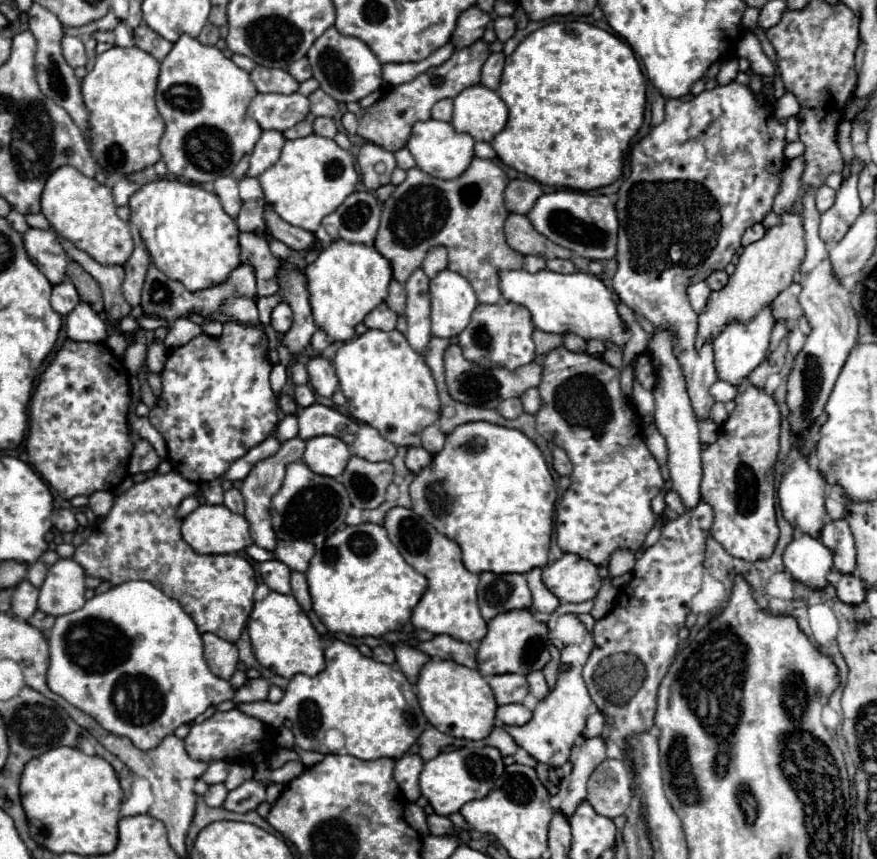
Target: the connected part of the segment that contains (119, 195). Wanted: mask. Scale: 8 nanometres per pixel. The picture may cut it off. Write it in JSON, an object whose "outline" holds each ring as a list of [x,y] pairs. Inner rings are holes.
{"outline":[[[119,179],[113,187],[111,187],[111,191],[113,191],[113,201],[115,201],[115,205],[127,205],[127,201],[129,201],[129,197],[135,193],[139,189],[139,185],[137,183],[133,183],[133,181],[129,181],[129,179]]]}

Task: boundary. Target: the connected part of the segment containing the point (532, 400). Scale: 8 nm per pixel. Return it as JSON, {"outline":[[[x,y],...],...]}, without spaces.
{"outline":[[[535,387],[523,391],[519,399],[521,399],[521,403],[523,403],[523,409],[525,409],[527,413],[531,413],[531,415],[535,415],[535,413],[539,411],[539,407],[541,407],[541,397],[539,397],[539,391],[537,391]]]}

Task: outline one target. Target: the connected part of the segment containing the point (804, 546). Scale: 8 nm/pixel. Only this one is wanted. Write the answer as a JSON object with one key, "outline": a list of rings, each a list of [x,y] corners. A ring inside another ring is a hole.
{"outline":[[[799,531],[785,547],[783,563],[793,579],[817,589],[827,585],[827,573],[833,567],[833,553],[821,539]]]}

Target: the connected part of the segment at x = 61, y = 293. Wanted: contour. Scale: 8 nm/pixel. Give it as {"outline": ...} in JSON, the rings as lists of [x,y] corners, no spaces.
{"outline":[[[63,281],[61,285],[55,285],[53,287],[53,295],[51,295],[51,307],[61,315],[69,315],[77,305],[79,305],[79,293],[77,289],[69,283],[69,281]]]}

